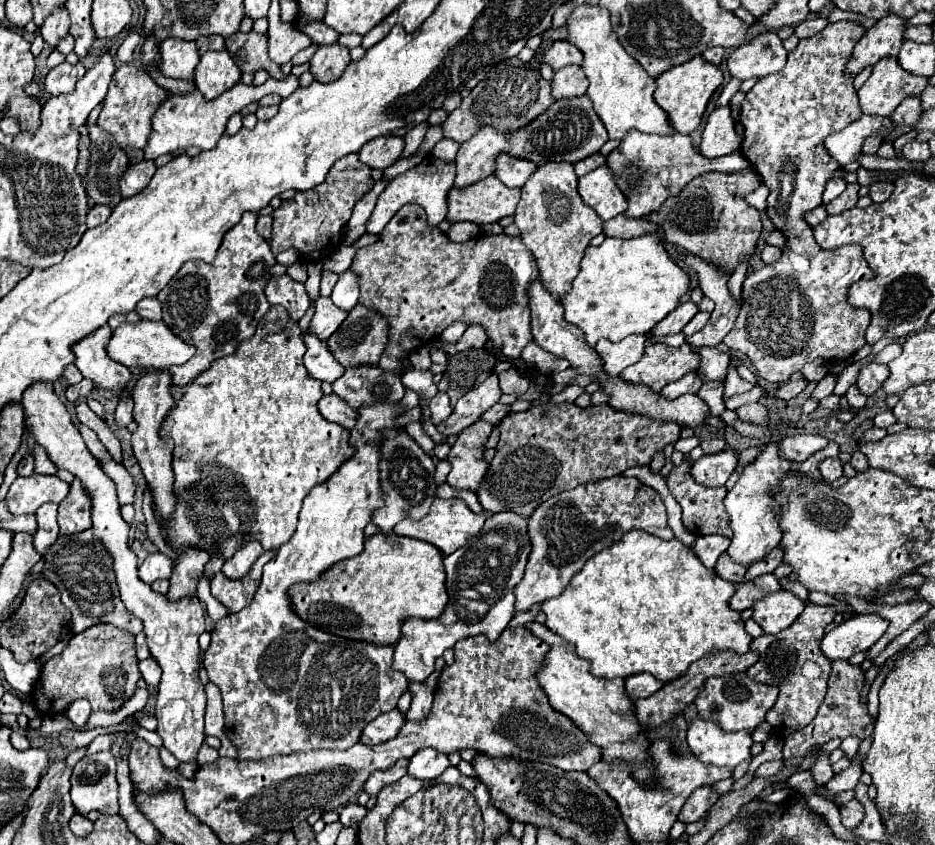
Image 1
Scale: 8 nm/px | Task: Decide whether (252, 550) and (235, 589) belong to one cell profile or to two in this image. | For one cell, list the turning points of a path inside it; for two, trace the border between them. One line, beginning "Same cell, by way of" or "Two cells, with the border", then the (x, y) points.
Two cells, with the border (221, 571), (229, 579), (243, 578), (243, 575), (250, 572), (256, 560), (265, 551)

